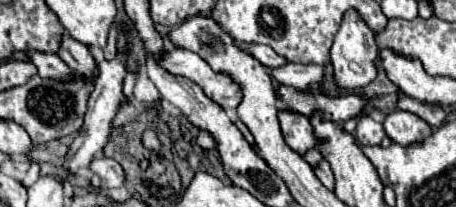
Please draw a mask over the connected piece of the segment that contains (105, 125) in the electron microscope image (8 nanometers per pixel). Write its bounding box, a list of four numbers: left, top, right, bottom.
[66,54,126,172]

